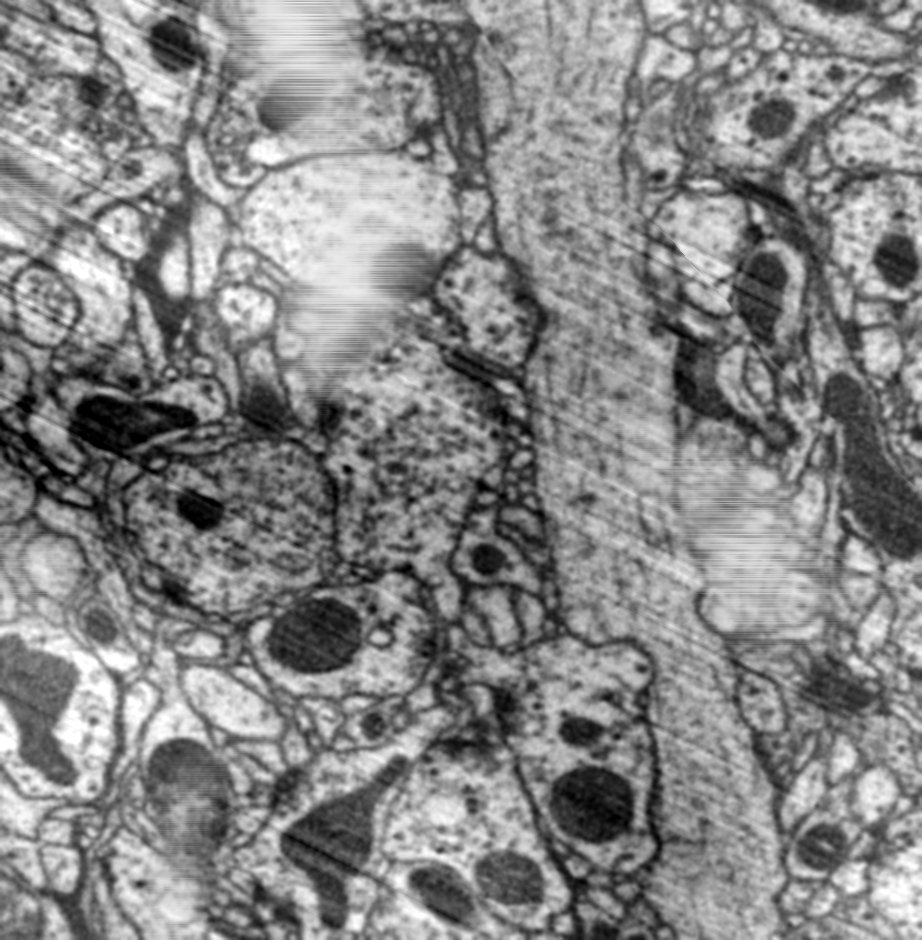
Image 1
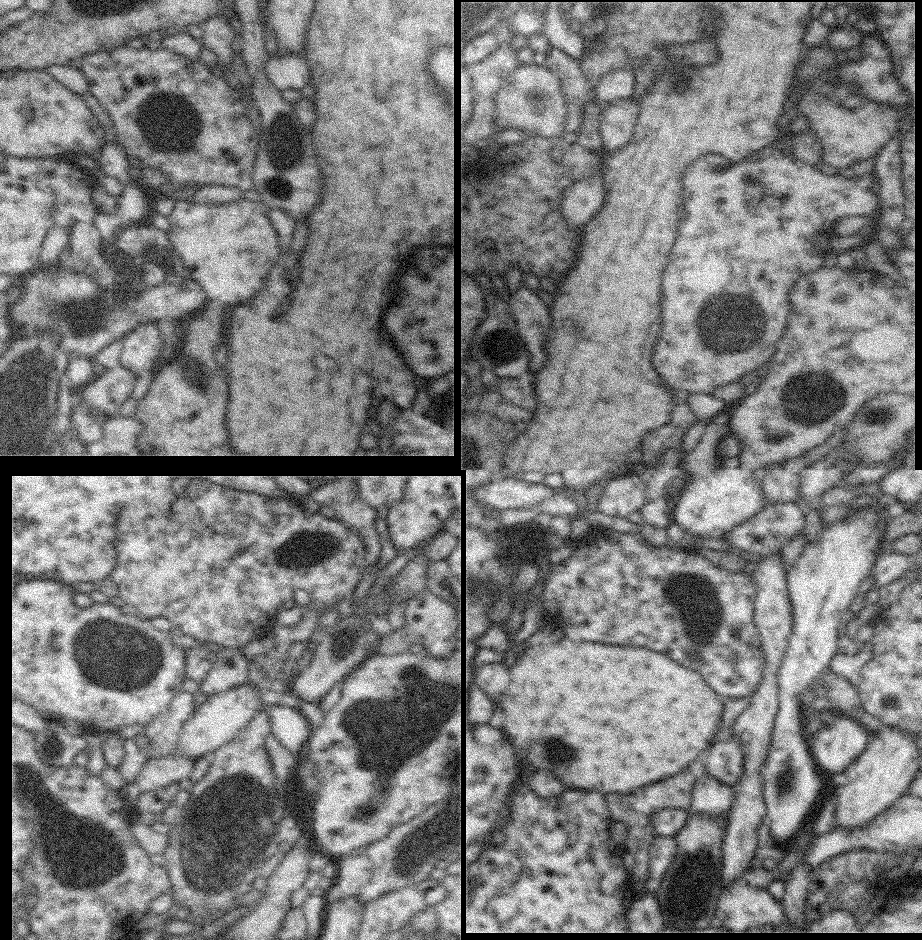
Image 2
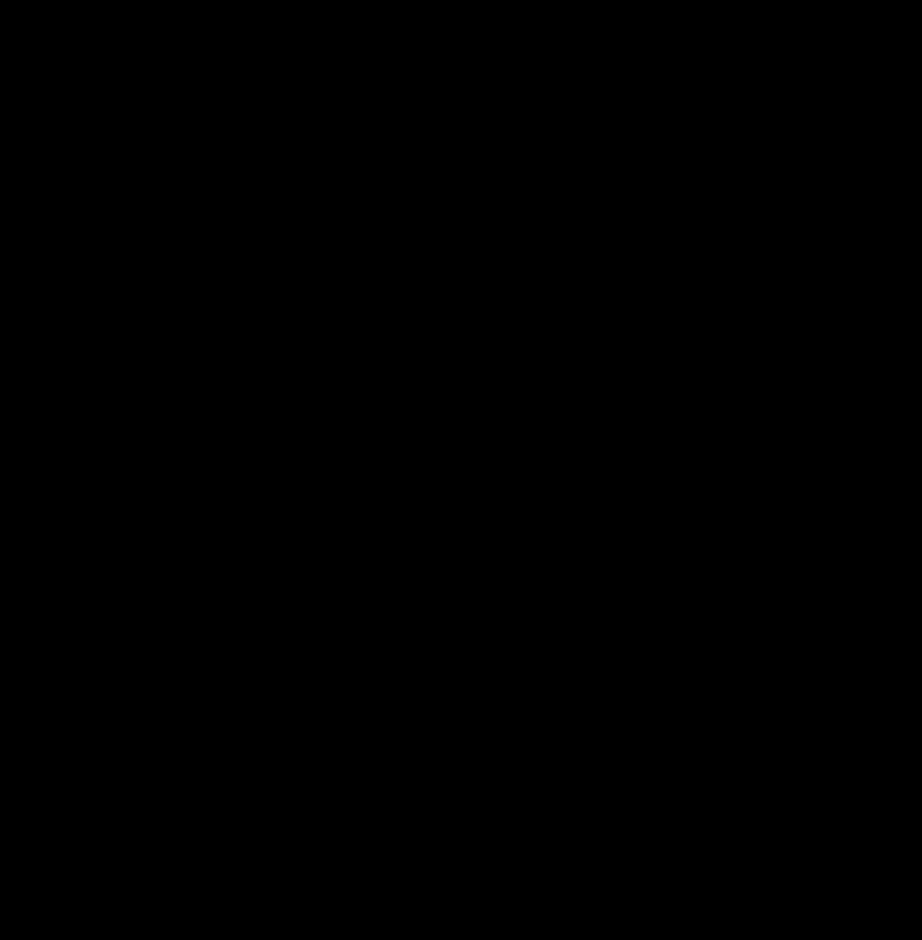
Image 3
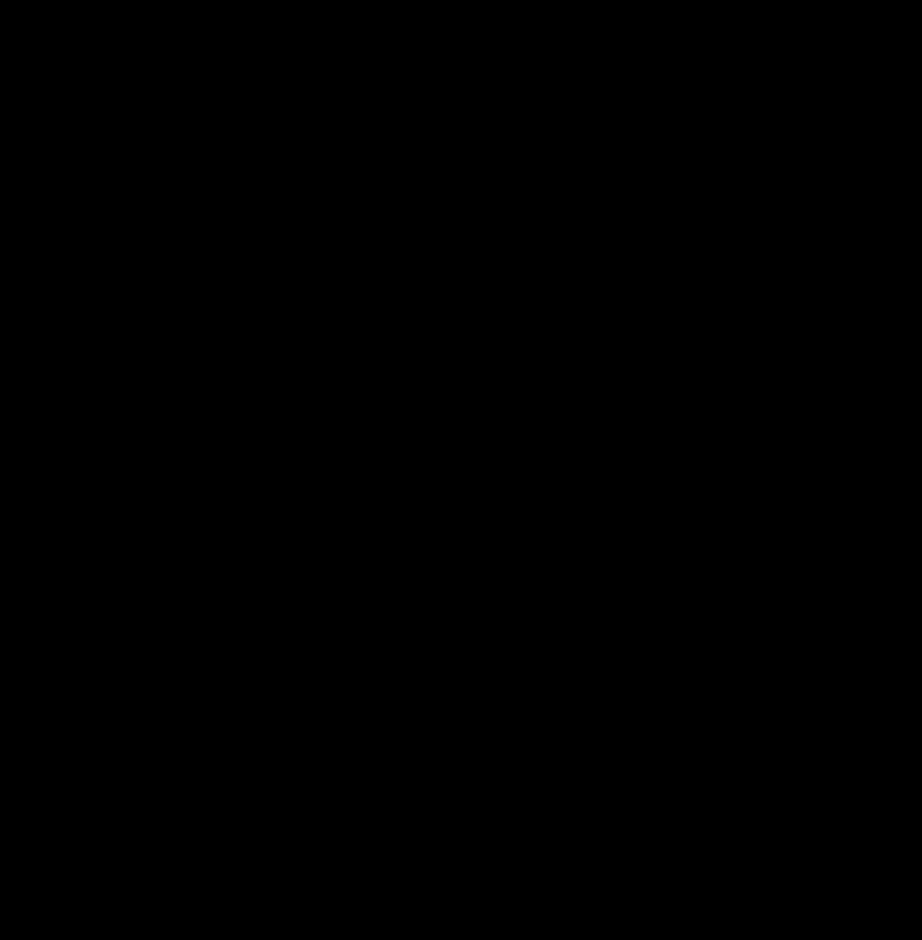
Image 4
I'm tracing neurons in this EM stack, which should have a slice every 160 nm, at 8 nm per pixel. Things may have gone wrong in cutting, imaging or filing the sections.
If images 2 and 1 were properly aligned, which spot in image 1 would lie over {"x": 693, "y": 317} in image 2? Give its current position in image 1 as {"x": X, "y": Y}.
{"x": 629, "y": 804}

